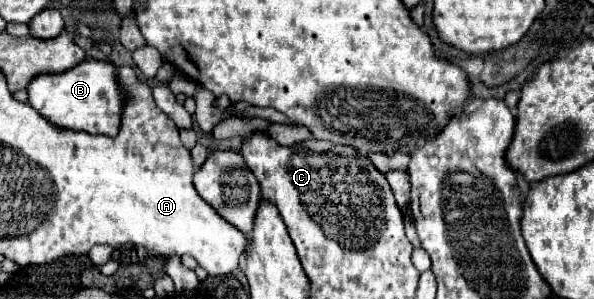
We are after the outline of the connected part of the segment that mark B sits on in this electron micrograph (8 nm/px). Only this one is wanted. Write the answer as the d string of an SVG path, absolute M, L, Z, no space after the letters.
M83 60L75 68L57 74L39 74L27 86L27 104L35 108L45 120L61 130L77 130L89 134L117 136L121 124L121 108L125 104L123 92L115 78L115 66L105 60Z

